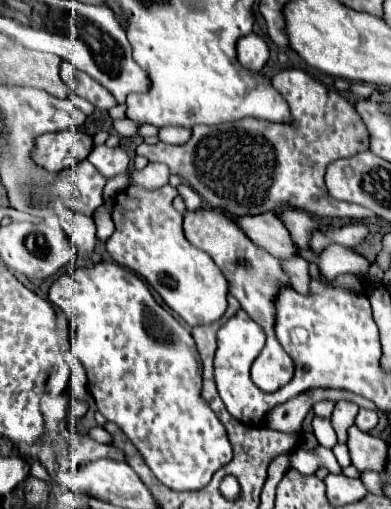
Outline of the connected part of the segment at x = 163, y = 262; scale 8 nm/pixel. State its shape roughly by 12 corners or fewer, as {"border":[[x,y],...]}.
{"border":[[129,186],[107,252],[191,328],[229,284],[183,234],[177,188]]}

